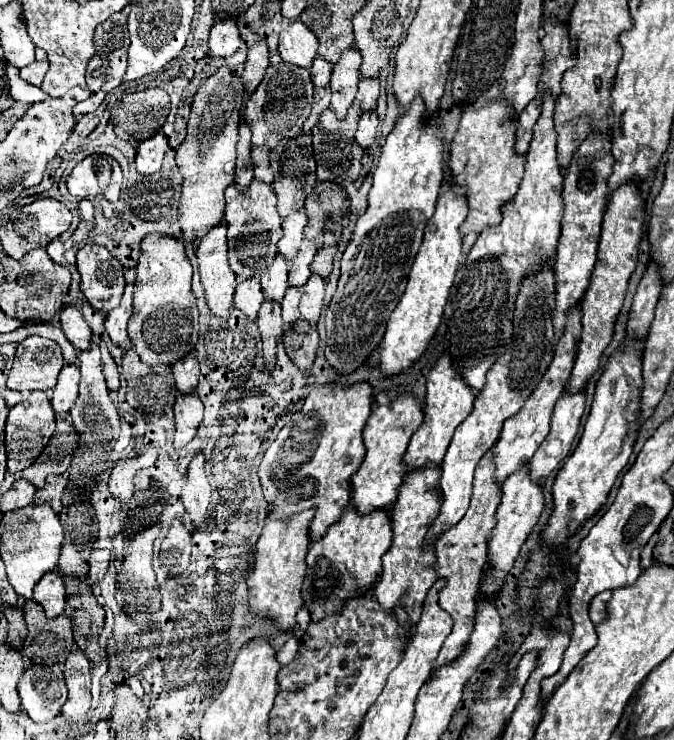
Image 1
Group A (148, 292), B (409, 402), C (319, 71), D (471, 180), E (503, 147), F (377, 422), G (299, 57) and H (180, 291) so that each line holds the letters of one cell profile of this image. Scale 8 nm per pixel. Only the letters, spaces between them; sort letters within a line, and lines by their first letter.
A H
B F
C
D E
G

